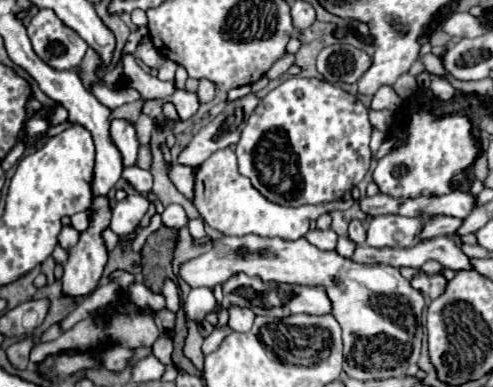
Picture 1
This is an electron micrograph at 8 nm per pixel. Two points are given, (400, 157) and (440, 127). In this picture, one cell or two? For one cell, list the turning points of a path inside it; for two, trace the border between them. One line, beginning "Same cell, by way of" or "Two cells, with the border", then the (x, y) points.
Same cell, by way of (424, 146)

